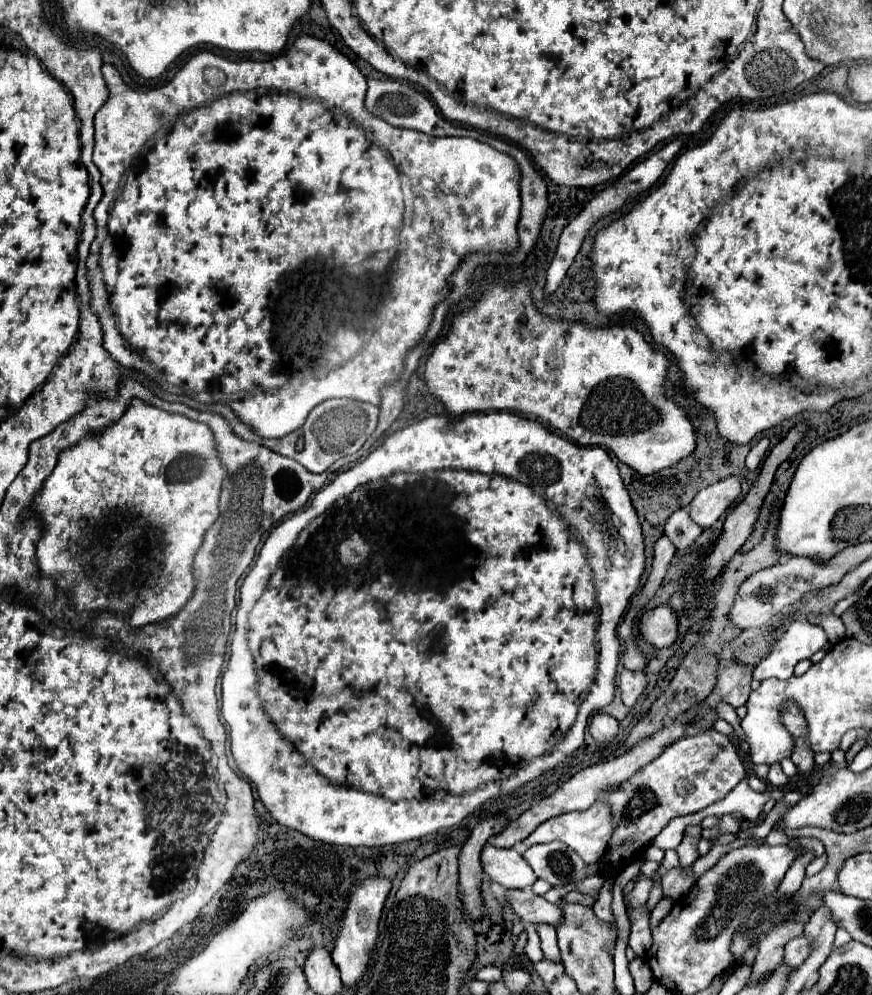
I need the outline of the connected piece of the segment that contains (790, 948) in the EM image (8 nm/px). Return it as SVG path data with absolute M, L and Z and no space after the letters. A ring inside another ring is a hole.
M802 935L788 941L784 947L784 965L790 969L800 967L800 963L804 963L804 959L808 957L808 951L810 951L810 941L804 939Z

